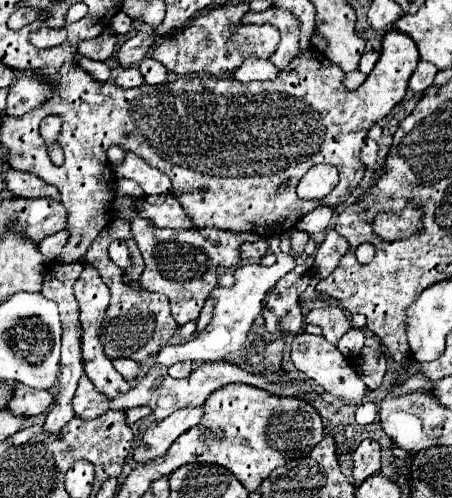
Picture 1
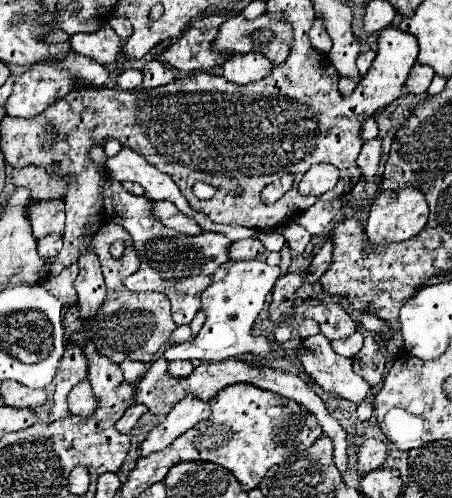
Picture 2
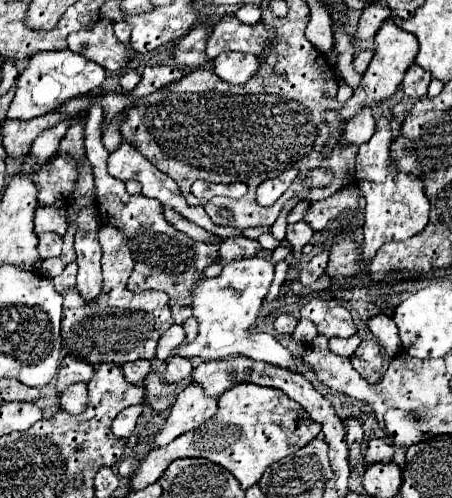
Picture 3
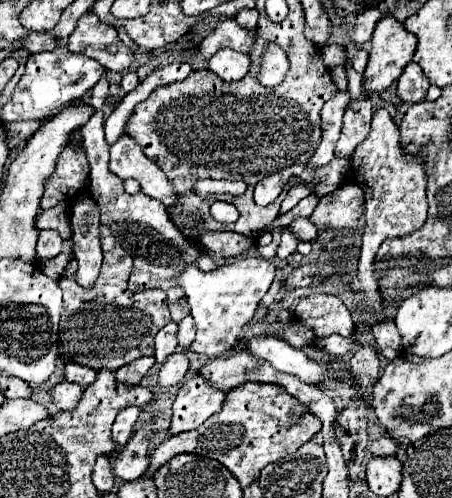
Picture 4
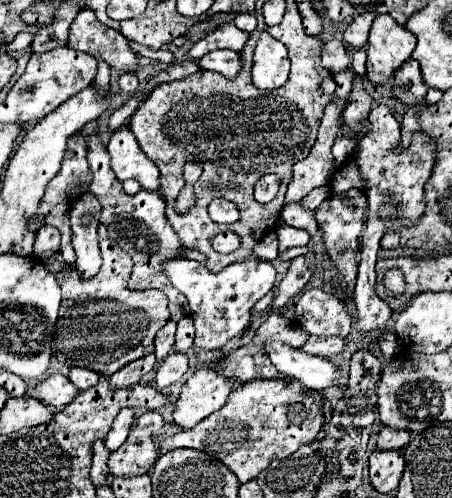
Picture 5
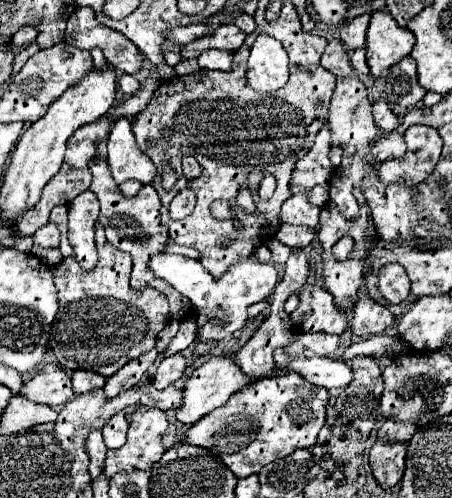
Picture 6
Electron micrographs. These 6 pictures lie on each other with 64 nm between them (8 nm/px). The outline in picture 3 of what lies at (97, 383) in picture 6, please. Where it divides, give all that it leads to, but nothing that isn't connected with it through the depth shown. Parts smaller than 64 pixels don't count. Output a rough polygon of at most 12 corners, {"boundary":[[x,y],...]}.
{"boundary":[[74,356],[62,360],[58,392],[94,376],[94,368]]}

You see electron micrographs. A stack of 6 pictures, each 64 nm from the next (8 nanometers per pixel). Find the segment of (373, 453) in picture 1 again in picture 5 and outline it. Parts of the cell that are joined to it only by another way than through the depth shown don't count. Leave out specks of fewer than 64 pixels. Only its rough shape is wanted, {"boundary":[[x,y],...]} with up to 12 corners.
{"boundary":[[384,426],[378,434],[378,448],[394,450],[412,440],[410,430]]}

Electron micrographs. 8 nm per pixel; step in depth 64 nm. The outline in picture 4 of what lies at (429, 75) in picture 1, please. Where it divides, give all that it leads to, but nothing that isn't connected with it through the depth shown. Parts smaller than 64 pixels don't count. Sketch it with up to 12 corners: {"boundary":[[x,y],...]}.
{"boundary":[[410,62],[396,82],[400,100],[426,98],[428,78]]}

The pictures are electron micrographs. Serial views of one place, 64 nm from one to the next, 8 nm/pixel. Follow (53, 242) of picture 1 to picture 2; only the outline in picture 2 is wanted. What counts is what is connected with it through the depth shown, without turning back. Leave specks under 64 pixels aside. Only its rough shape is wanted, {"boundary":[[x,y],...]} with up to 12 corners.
{"boundary":[[60,234],[38,240],[38,254],[52,258],[62,248]]}

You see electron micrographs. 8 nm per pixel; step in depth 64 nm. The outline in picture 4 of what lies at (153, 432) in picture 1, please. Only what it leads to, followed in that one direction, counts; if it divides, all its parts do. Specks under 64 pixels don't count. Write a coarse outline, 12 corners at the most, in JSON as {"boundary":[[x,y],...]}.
{"boundary":[[202,374],[182,384],[170,434],[198,428],[226,394]]}

